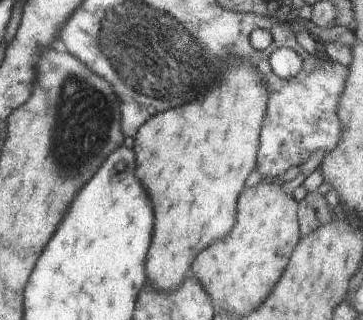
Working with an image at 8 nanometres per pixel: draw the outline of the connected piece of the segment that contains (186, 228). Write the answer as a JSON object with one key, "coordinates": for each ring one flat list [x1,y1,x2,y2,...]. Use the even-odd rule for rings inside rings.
{"coordinates":[[236,56,229,61,229,71,213,93,205,99,191,101,183,107,169,109,150,117,139,127,132,150,137,155,135,177,143,183,153,205,155,229,147,255,147,277,155,289,175,291,181,287,197,253,207,249,217,239,229,235,235,225,235,207,245,179,256,169,259,134,266,112,268,93,256,69]]}

